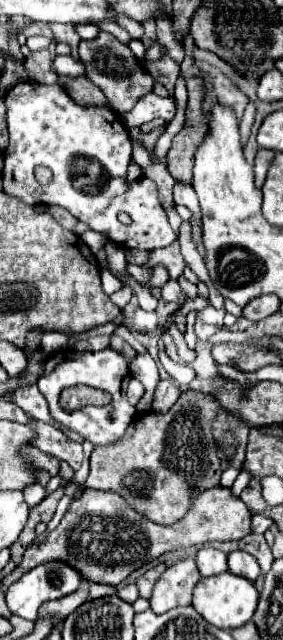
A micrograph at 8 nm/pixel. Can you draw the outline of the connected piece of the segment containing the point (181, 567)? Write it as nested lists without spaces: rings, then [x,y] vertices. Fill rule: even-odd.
[[[185,558],[169,566],[157,580],[151,596],[151,610],[163,614],[177,606],[191,604],[191,592],[199,582],[199,570],[193,558]]]

